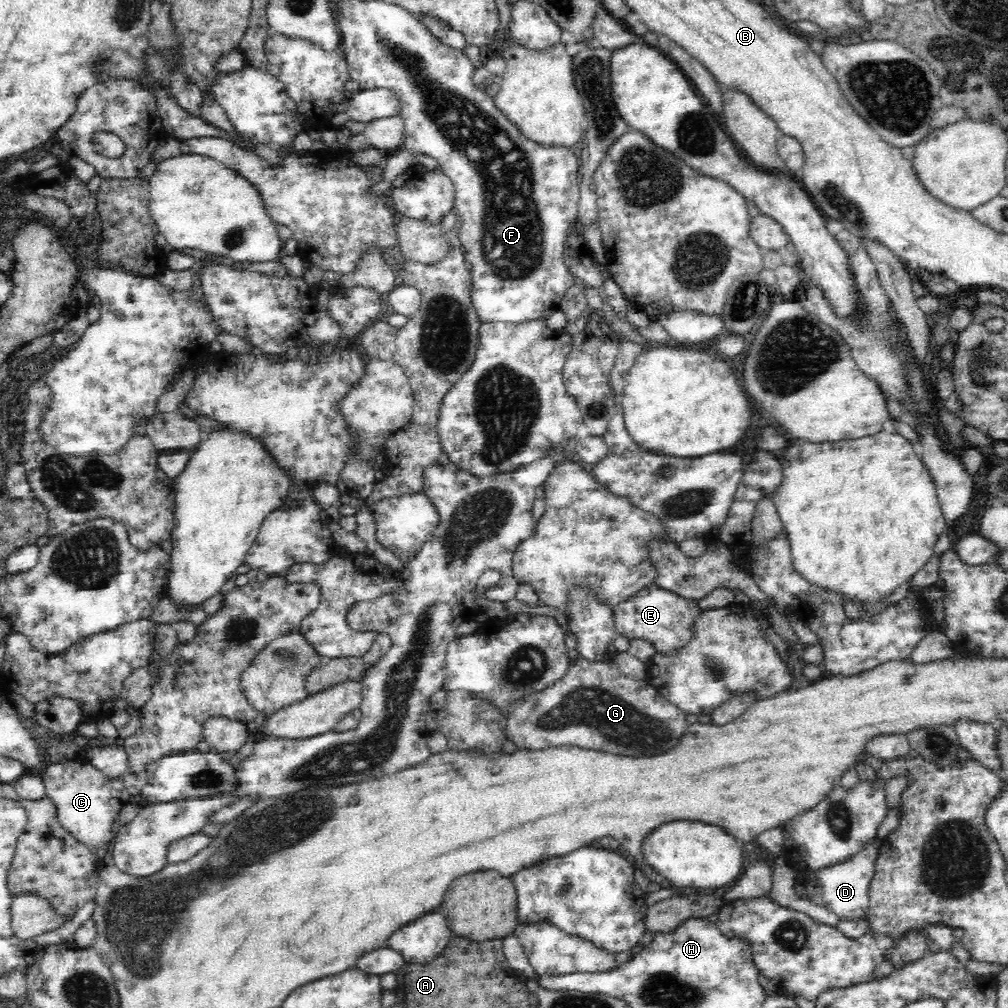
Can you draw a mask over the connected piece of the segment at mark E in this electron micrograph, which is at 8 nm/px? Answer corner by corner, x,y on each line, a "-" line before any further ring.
654,583
634,593
634,596
621,600
613,609
618,635
626,636
628,639
650,640
656,645
658,652
681,647
691,633
689,628
693,618
702,610
697,601
686,600
673,592
658,588

